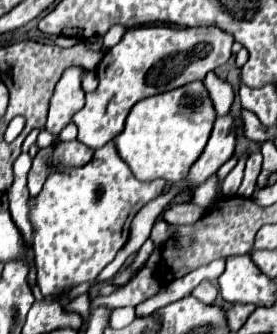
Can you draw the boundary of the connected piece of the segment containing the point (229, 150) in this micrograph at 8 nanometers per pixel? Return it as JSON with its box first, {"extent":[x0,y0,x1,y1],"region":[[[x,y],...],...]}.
{"extent":[187,114,237,186],"region":[[[231,114],[217,116],[211,138],[209,138],[203,154],[195,162],[195,166],[189,170],[187,180],[193,182],[195,186],[199,186],[209,176],[213,176],[233,156],[235,138],[237,138],[237,132],[233,126],[233,116]]]}

